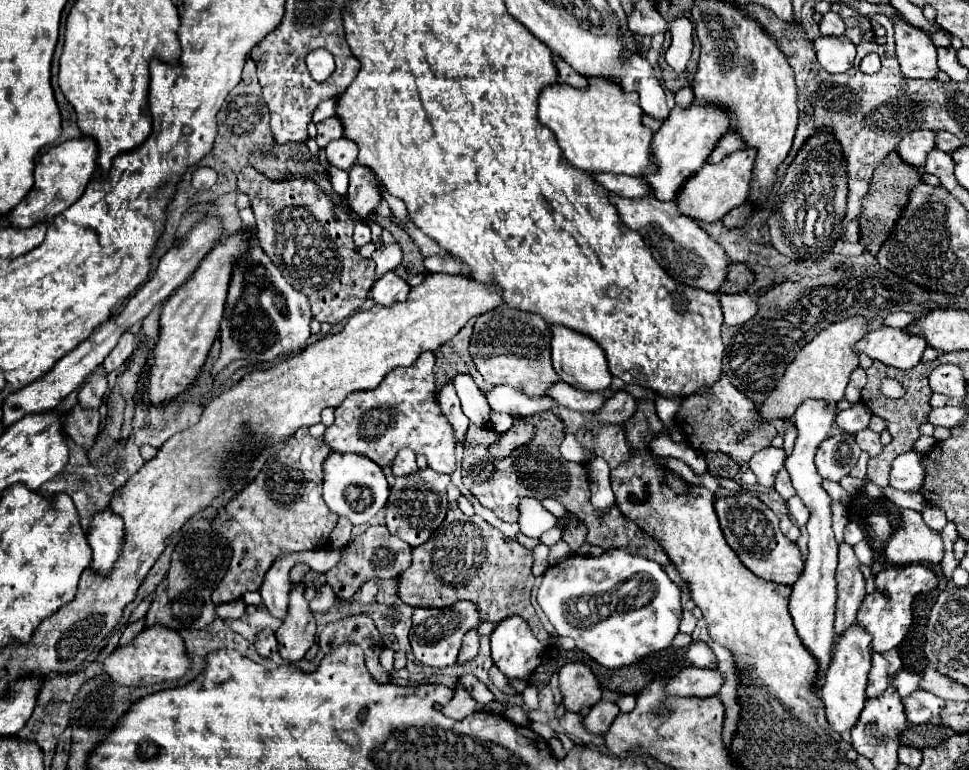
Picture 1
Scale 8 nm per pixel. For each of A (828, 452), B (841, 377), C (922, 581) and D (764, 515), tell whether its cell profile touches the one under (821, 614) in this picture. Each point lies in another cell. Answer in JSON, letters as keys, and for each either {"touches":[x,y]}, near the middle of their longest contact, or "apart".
{"A":{"touches":[814,458]},"B":{"touches":[808,400]},"C":"apart","D":{"touches":[800,574]}}

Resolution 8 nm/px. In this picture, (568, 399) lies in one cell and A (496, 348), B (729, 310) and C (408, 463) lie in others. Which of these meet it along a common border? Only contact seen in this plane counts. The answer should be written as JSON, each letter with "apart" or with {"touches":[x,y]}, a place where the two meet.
{"A":{"touches":[550,386]},"B":"apart","C":"apart"}

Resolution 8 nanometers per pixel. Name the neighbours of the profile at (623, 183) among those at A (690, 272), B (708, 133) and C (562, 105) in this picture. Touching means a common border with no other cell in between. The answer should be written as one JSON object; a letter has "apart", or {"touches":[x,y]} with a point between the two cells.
{"A":{"touches":[628,197]},"B":{"touches":[648,186]},"C":{"touches":[616,175]}}

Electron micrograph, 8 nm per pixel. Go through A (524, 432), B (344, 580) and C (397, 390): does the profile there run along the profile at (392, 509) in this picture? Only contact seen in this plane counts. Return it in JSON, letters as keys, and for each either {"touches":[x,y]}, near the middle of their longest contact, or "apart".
{"A":"apart","B":{"touches":[397,536]},"C":{"touches":[435,470]}}

